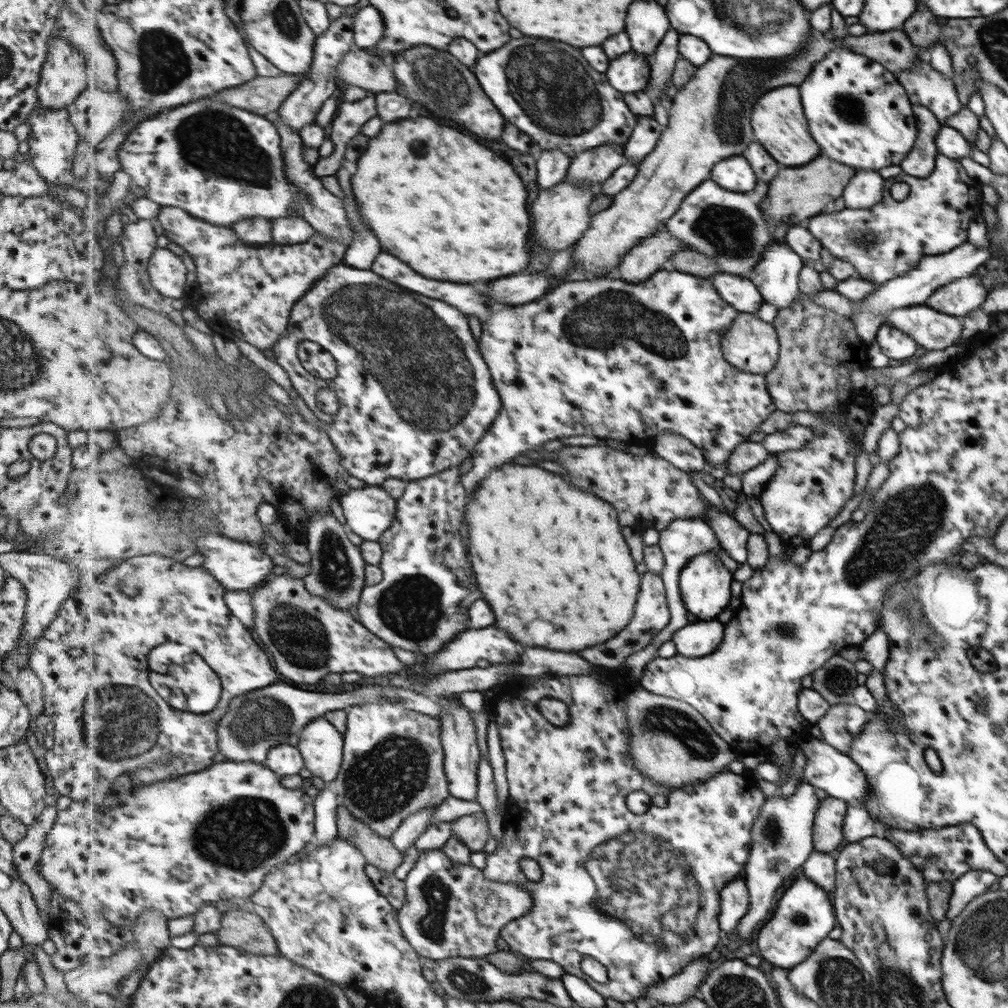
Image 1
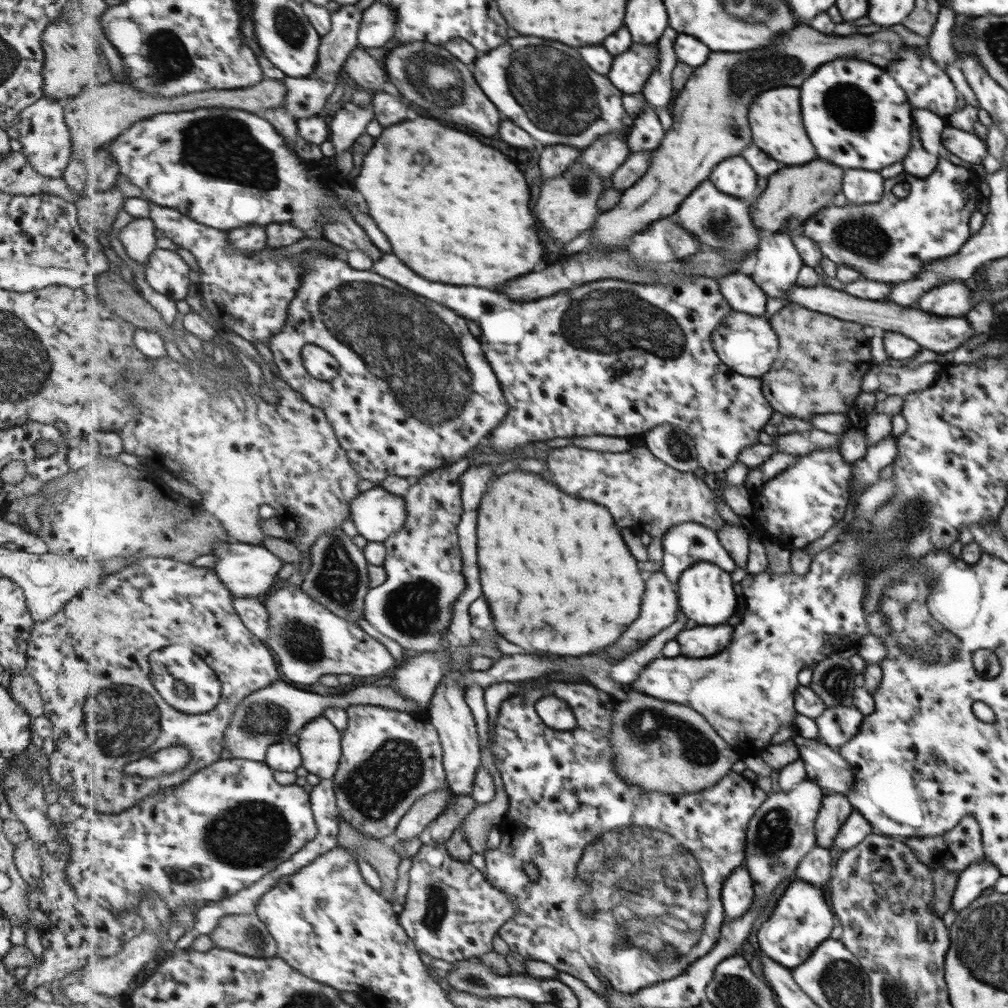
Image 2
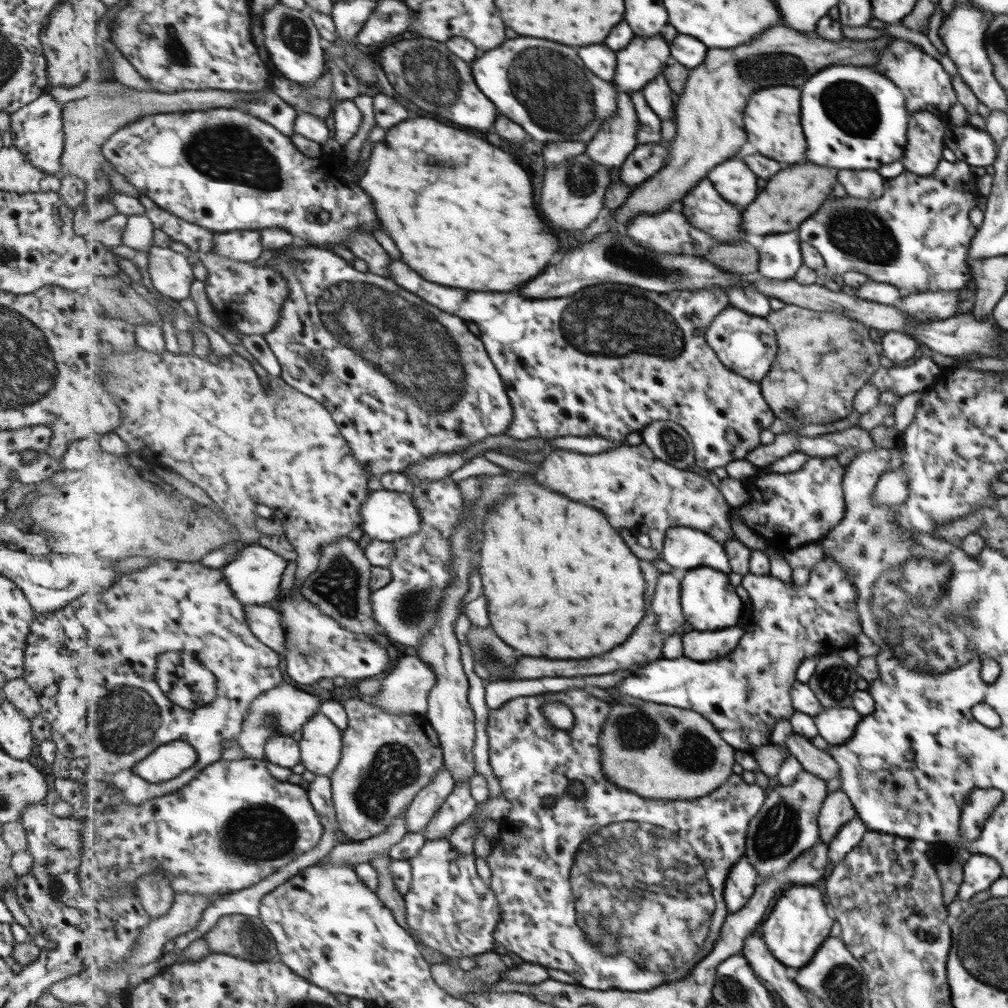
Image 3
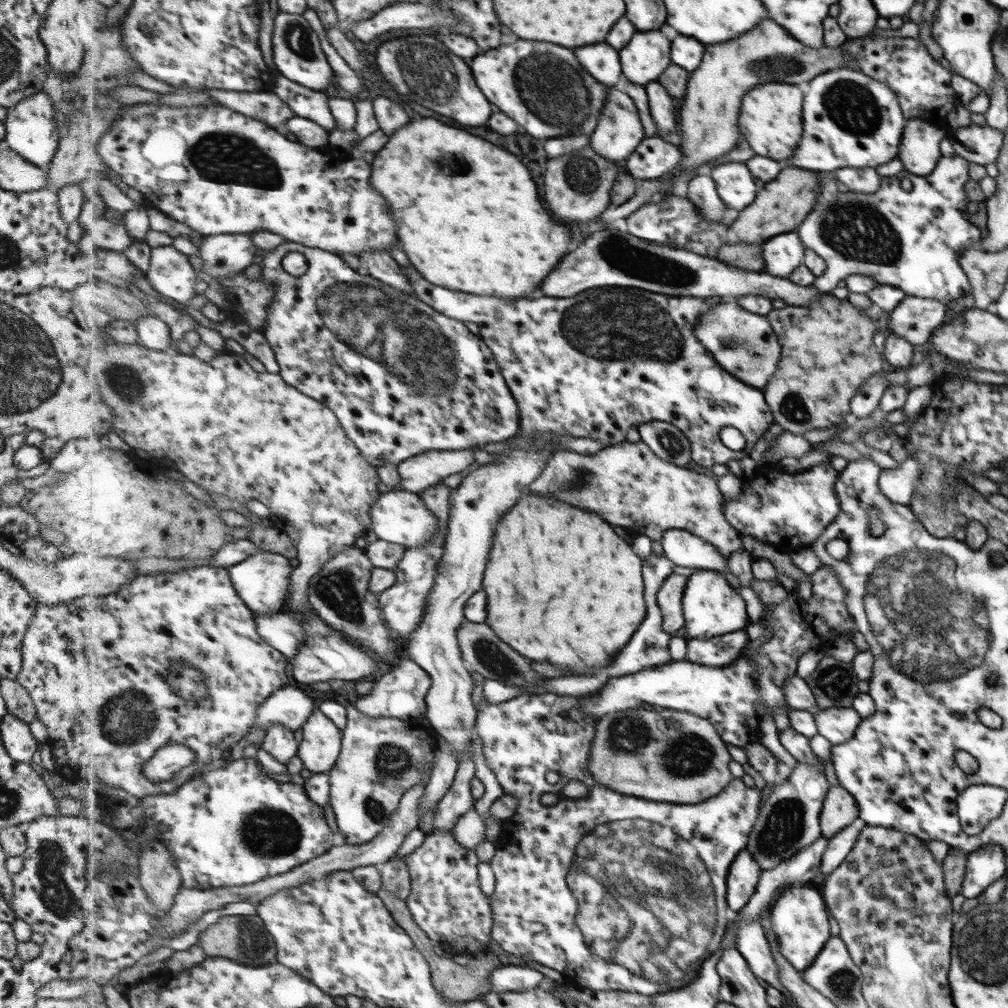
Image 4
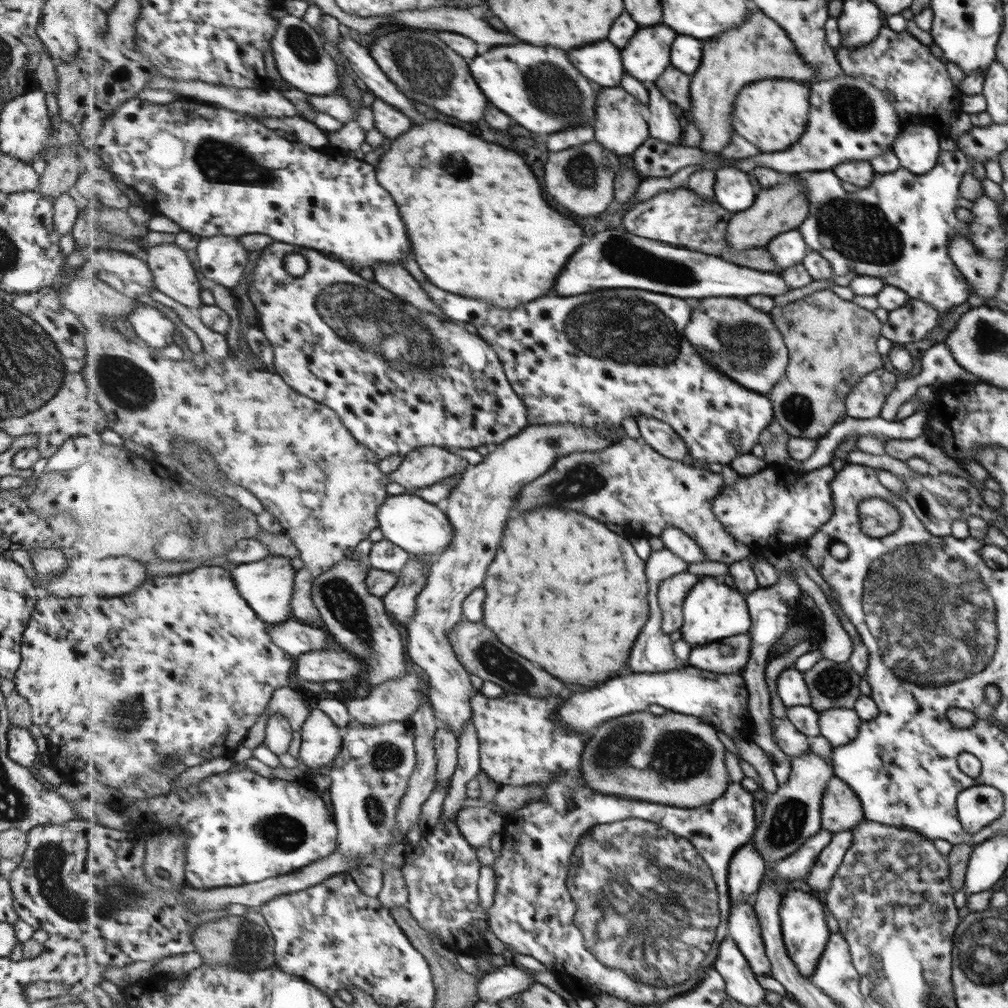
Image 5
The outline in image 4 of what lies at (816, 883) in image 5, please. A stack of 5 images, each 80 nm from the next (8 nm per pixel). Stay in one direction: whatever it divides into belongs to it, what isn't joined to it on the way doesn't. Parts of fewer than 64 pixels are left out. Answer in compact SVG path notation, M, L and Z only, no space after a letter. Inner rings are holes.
M857 817L845 829L841 829L837 834L827 839L825 850L821 853L818 872L823 876L833 873L835 869L845 860L854 842L858 840L859 831L865 823Z

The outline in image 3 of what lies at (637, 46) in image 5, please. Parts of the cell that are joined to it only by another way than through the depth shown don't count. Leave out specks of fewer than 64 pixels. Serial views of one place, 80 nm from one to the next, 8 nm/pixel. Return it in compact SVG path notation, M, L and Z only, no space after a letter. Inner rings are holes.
M662 35L637 36L625 50L619 52L615 84L631 94L642 91L673 61L671 44Z

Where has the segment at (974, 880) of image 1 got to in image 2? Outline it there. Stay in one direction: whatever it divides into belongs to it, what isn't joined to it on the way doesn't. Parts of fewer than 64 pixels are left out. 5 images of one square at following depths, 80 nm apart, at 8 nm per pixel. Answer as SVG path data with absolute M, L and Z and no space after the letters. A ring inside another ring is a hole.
M985 859L967 865L958 874L958 884L955 885L951 907L955 912L963 910L971 901L974 901L982 890L995 884L999 878L998 868Z

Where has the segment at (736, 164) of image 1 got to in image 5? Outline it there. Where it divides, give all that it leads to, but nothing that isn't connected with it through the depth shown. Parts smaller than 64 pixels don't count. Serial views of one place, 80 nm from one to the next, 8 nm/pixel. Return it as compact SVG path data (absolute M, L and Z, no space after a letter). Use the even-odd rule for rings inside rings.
M739 168L719 170L719 186L715 186L715 193L715 201L732 214L750 210L755 198L749 174Z

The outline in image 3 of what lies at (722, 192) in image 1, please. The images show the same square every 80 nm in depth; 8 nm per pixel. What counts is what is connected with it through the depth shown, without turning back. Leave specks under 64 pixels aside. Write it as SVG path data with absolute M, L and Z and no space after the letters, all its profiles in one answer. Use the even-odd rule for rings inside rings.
M709 178L701 182L681 202L687 222L711 234L718 244L741 242L745 208L727 201Z

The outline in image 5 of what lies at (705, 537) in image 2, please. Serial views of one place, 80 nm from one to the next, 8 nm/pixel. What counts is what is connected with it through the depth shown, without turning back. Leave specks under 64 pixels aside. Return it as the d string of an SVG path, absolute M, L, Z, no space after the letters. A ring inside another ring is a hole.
M669 527L663 530L660 538L663 540L665 548L677 553L677 556L685 559L688 564L711 561L708 560L701 545L684 530Z

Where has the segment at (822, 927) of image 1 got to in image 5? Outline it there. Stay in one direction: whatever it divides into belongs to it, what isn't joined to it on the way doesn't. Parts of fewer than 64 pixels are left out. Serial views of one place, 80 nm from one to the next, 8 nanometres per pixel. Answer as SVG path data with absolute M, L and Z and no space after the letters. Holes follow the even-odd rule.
M799 889L786 891L780 900L778 915L782 944L797 972L808 980L814 974L826 943L830 939L827 924L823 920L823 905L817 900L817 895L811 896L811 893L799 892Z

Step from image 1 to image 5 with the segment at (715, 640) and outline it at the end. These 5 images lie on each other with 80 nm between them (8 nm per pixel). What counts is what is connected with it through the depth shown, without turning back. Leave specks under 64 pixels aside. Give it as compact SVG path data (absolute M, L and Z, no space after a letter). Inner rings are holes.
M747 632L696 646L687 663L713 673L741 675L749 666L751 652L751 635Z

